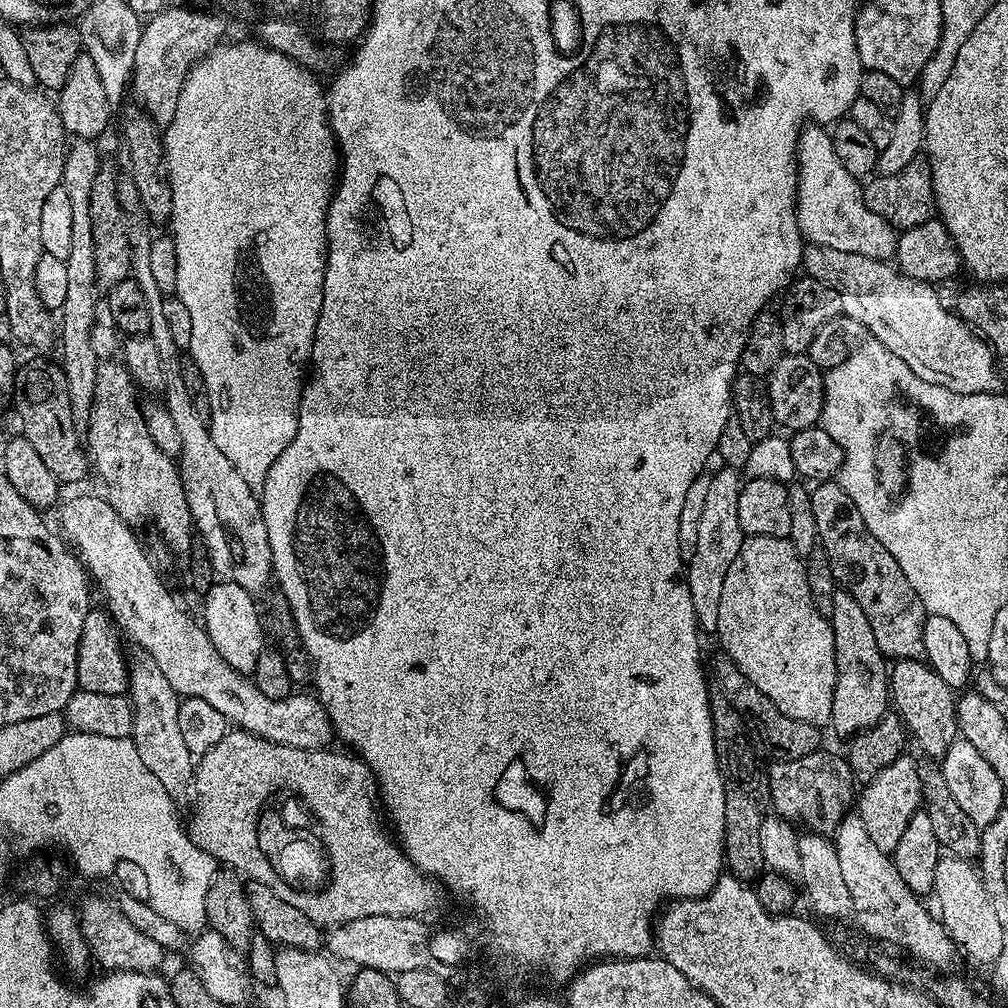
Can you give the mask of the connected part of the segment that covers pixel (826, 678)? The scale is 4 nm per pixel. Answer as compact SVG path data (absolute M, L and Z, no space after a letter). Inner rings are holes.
M745 536L742 546L738 550L738 558L730 562L730 570L726 570L726 582L722 582L722 602L718 602L718 626L714 633L715 639L720 639L722 652L731 658L742 672L771 702L777 706L788 718L799 722L813 724L819 730L831 725L834 710L834 686L836 685L836 655L834 654L834 630L829 617L823 616L814 606L814 598L810 594L810 582L806 582L805 561L801 553L796 551L791 540L787 538L770 538L769 536Z

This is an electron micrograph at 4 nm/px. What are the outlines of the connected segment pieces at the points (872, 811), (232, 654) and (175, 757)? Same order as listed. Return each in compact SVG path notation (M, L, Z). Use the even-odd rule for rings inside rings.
M901 754L894 762L890 762L890 766L886 766L886 770L882 770L882 774L878 774L878 778L859 789L858 814L862 818L862 826L866 826L866 834L870 834L878 850L891 854L896 849L910 818L921 811L922 798L922 784L918 780L916 760L908 757L908 754Z
M220 580L207 589L204 596L204 621L202 627L210 638L214 650L235 672L250 674L258 662L258 654L266 647L266 633L262 623L262 614L256 610L253 593L242 590L229 580ZM212 588L212 589L211 589Z
M136 650L127 657L128 691L133 712L133 726L130 739L142 757L146 770L166 786L166 794L174 802L181 802L194 788L194 758L190 750L186 750L186 741L178 727L178 706L182 697L166 682L162 670L158 670L158 662L150 658L143 650Z

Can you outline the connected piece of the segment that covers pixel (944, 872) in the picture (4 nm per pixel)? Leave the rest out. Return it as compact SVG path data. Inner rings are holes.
M941 855L938 870L934 870L934 901L940 907L938 919L944 925L952 943L976 964L991 966L1001 953L1002 933L997 912L986 894L979 871L967 859ZM972 866L972 868L971 868Z

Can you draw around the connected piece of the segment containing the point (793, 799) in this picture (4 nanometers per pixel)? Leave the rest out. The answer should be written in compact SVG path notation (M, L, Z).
M817 750L814 754L806 754L806 758L797 760L777 760L767 769L768 776L768 798L770 808L775 815L782 819L795 822L805 829L819 832L821 834L835 833L840 821L844 819L849 811L848 803L854 800L854 781L852 771L848 765L847 759L843 755L831 756L825 750Z

